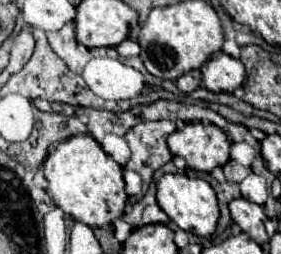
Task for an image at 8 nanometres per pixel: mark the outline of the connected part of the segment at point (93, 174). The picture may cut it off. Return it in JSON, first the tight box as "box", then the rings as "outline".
{"box":[43,135,127,227],"outline":[[[75,135],[61,141],[55,153],[45,159],[43,169],[49,181],[49,197],[75,221],[89,227],[105,227],[123,215],[127,193],[121,165],[113,161],[113,157],[109,157],[91,135]]]}

